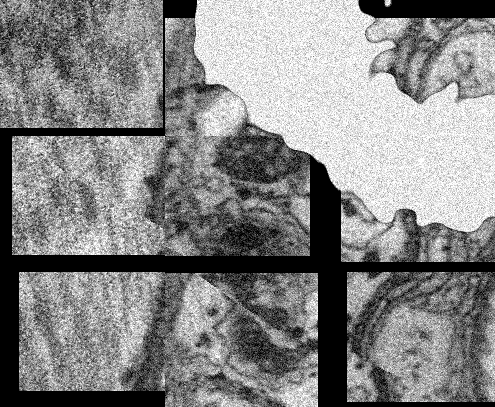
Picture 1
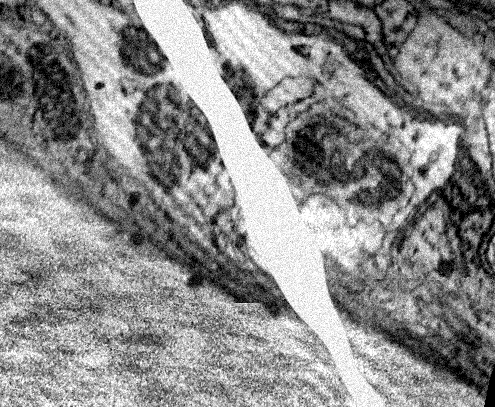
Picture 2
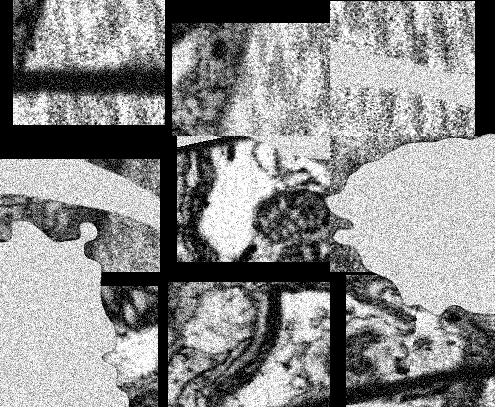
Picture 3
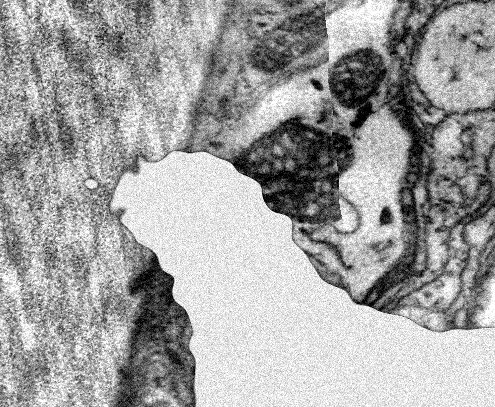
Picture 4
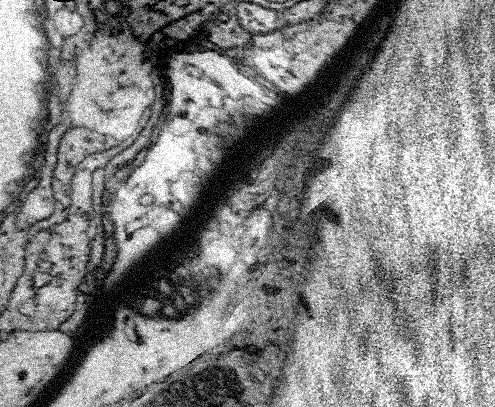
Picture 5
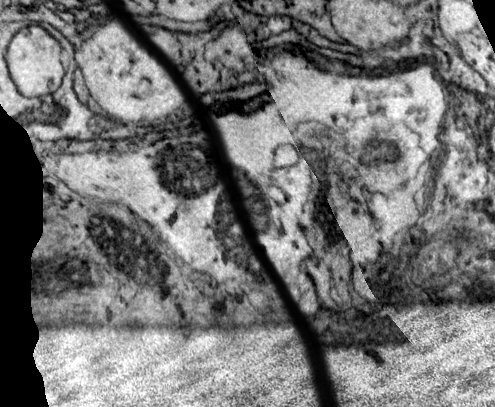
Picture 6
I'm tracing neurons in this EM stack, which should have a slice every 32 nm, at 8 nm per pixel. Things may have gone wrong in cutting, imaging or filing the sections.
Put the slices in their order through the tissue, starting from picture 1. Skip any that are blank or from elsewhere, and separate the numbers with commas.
1, 5, 2, 4, 3, 6

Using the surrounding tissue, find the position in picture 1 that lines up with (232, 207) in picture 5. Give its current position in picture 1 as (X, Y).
(192, 198)

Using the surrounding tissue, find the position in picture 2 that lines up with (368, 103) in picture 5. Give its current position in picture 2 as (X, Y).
(357, 344)

